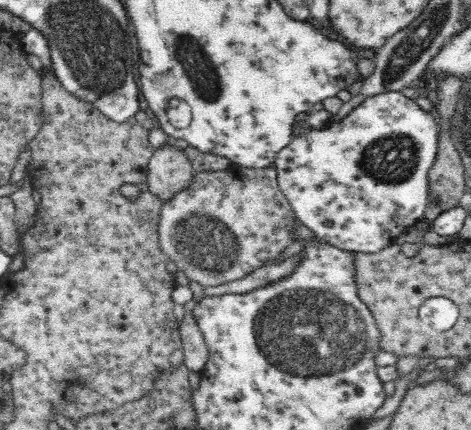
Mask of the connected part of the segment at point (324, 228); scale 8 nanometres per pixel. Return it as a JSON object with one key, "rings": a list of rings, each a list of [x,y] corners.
{"rings":[[[397,91],[365,96],[355,111],[359,111],[355,121],[353,119],[349,121],[349,117],[347,117],[347,119],[341,119],[339,123],[333,123],[333,125],[329,123],[329,127],[325,127],[325,129],[311,128],[303,135],[297,135],[297,137],[293,135],[291,141],[286,143],[283,149],[280,149],[275,154],[272,165],[275,165],[275,171],[277,172],[277,185],[288,201],[294,217],[301,220],[308,229],[311,229],[311,232],[317,234],[320,239],[330,245],[335,245],[335,247],[346,251],[377,253],[381,249],[394,244],[397,238],[413,227],[414,223],[423,220],[424,211],[428,203],[427,197],[429,196],[428,173],[436,158],[438,127],[431,112],[421,109],[413,100],[404,96],[402,92]]]}

